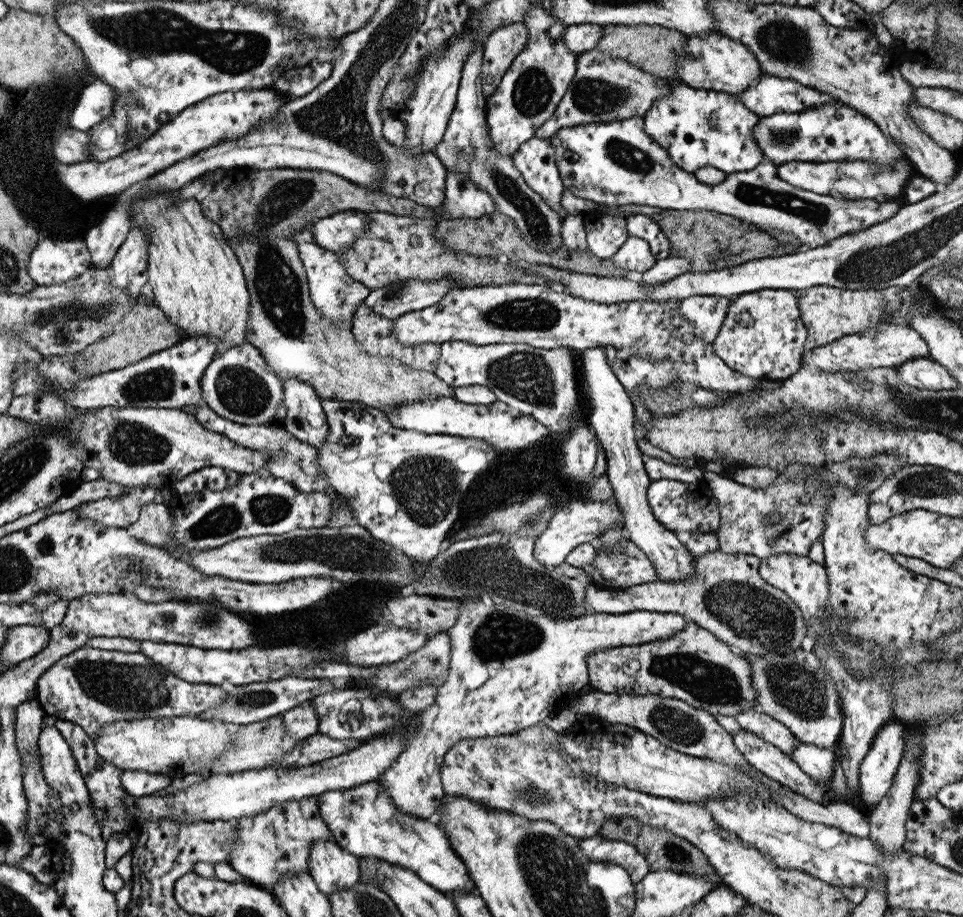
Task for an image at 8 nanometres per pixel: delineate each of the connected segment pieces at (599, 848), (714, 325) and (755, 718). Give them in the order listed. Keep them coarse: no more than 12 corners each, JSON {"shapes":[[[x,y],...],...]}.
{"shapes":[[[578,840],[592,862],[625,868],[634,884],[650,872],[647,858],[626,842]],[[692,296],[681,314],[696,336],[713,344],[731,298]],[[757,705],[738,714],[742,730],[753,732],[788,756],[799,740]]]}

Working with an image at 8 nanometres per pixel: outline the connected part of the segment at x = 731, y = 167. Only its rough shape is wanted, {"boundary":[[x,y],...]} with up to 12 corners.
{"boundary":[[668,79],[643,129],[682,170],[765,157],[736,95]]}

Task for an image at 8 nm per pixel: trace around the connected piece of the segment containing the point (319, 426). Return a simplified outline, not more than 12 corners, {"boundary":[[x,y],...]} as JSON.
{"boundary":[[283,380],[283,399],[266,426],[317,448],[330,427],[317,392]]}

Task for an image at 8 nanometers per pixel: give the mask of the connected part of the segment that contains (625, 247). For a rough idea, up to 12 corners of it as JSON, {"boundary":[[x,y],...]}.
{"boundary":[[633,236],[611,259],[625,274],[657,261],[649,242]]}

